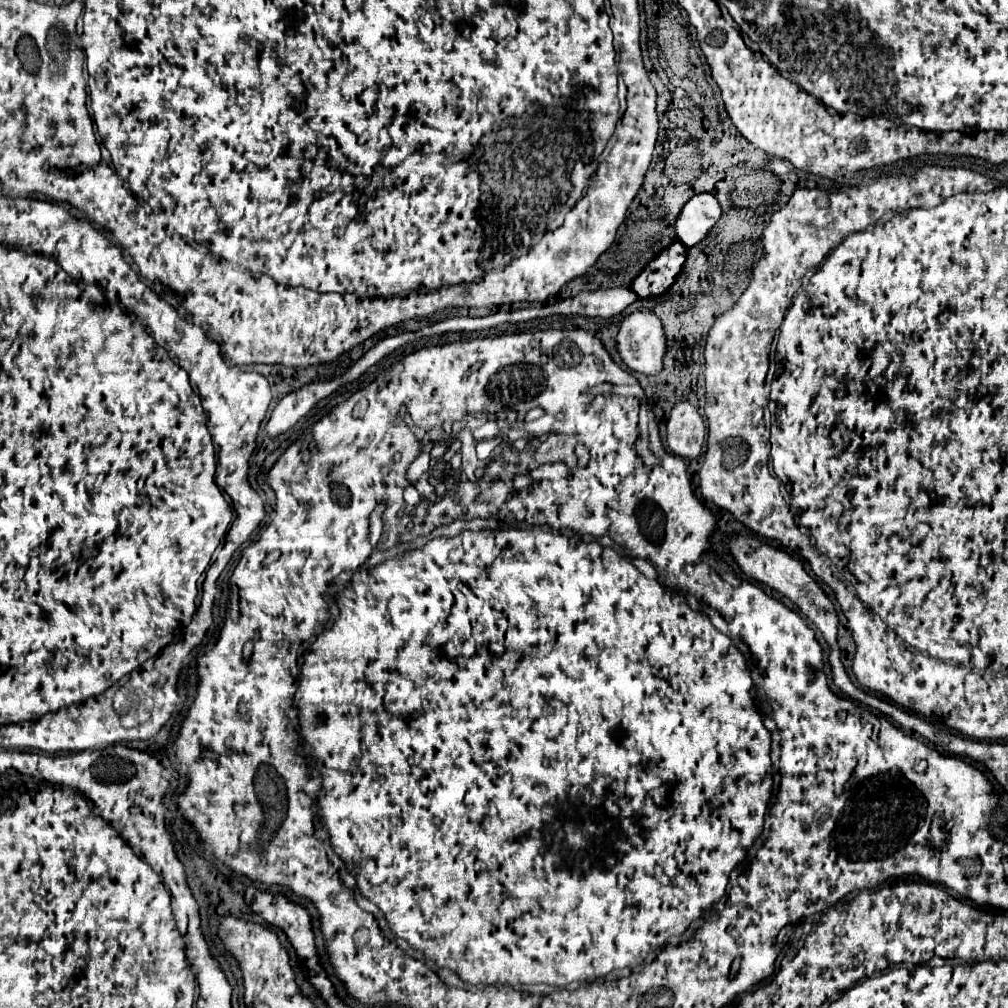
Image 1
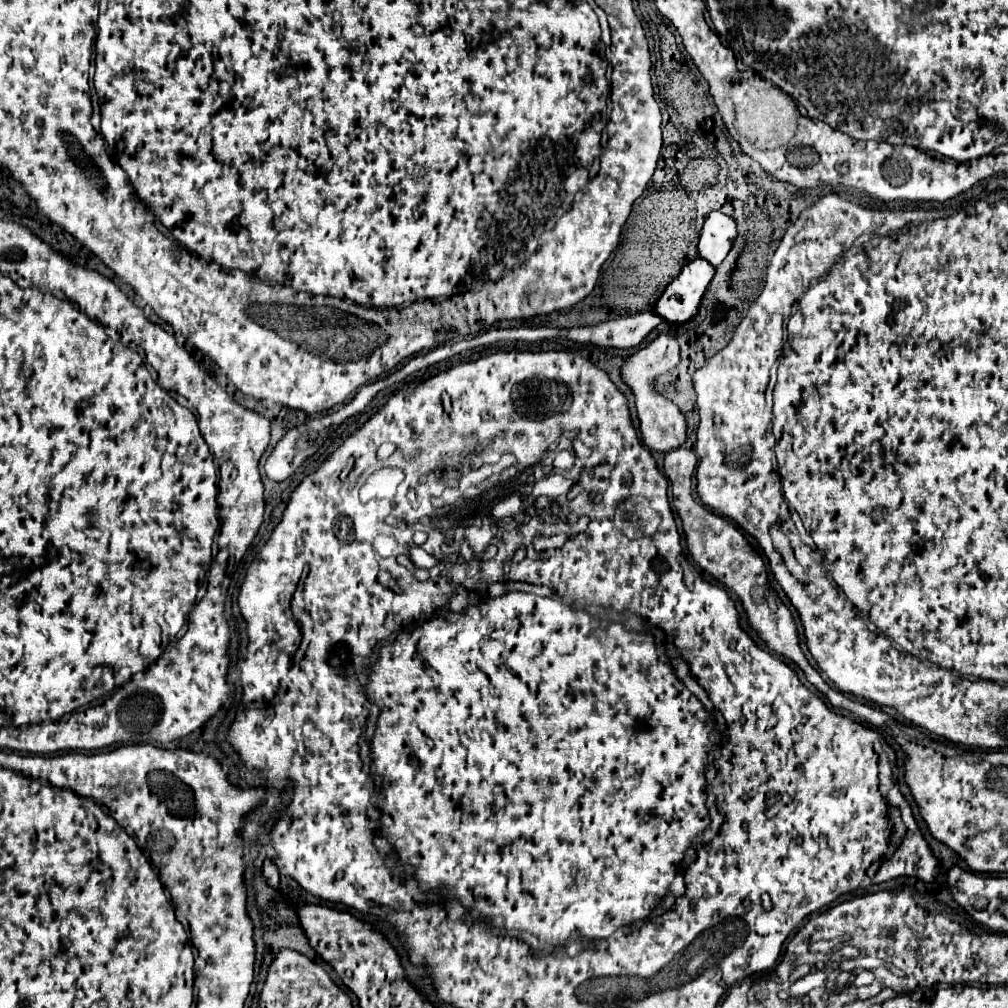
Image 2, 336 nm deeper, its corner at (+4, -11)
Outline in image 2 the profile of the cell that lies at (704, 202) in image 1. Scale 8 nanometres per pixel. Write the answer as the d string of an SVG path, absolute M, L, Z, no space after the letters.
M713 210L705 218L705 224L701 228L701 236L699 236L699 244L697 244L699 256L703 260L707 260L709 264L719 266L723 262L723 258L727 256L727 252L731 250L735 236L737 236L735 220L727 214Z

